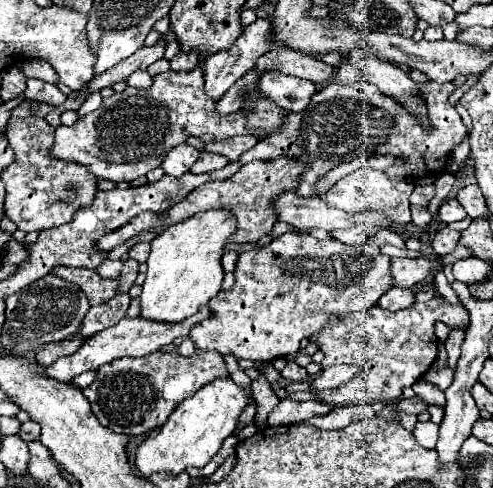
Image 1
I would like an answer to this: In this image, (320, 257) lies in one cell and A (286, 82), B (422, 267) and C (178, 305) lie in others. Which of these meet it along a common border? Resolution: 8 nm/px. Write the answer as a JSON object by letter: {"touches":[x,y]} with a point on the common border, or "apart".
{"A":"apart","B":{"touches":[390,272]},"C":{"touches":[213,297]}}

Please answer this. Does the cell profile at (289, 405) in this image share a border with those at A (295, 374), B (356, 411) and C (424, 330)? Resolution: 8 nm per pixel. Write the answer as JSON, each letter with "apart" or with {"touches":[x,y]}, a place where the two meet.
{"A":"apart","B":{"touches":[317,415]},"C":{"touches":[326,402]}}

